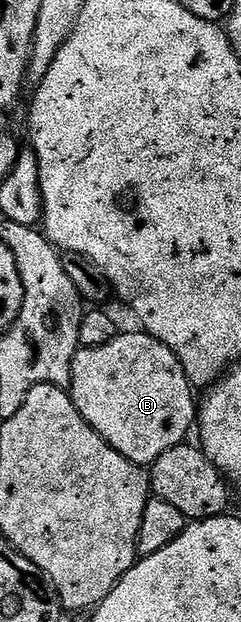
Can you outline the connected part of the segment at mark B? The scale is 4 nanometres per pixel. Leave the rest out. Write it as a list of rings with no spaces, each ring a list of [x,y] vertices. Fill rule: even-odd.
[[[121,331],[110,342],[93,348],[79,347],[72,363],[72,383],[70,395],[78,414],[82,414],[91,428],[106,441],[118,454],[122,454],[132,464],[151,466],[166,450],[185,443],[189,439],[188,431],[193,431],[198,420],[198,400],[192,384],[180,365],[180,359],[174,355],[158,338],[148,332]]]

